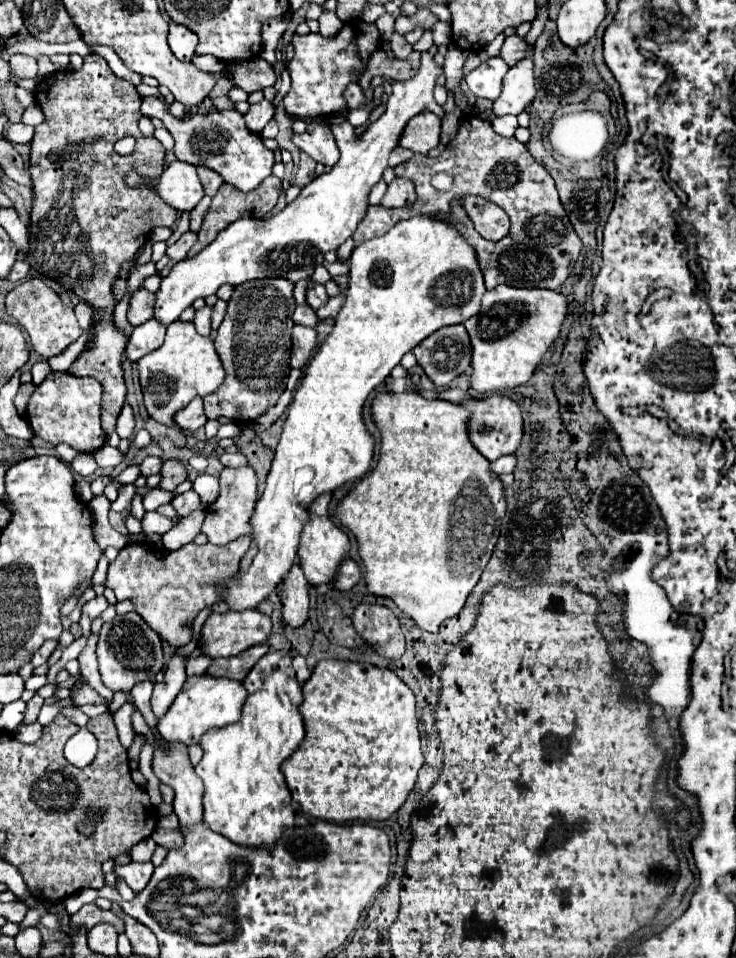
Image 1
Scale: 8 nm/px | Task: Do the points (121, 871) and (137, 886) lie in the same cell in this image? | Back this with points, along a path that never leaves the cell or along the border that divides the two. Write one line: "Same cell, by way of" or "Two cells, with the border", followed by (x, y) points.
Same cell, by way of (131, 880)

